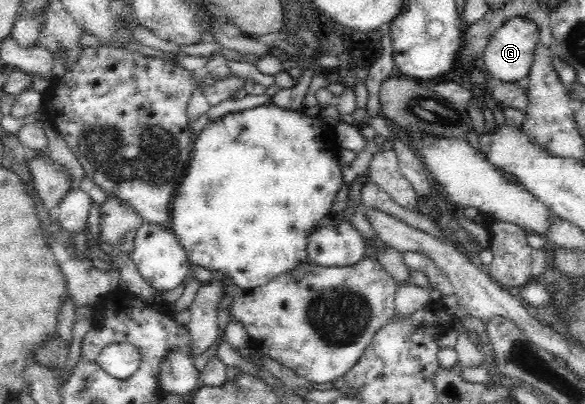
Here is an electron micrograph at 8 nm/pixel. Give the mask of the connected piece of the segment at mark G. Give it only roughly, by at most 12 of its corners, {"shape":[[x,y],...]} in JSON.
{"shape":[[527,16],[497,28],[482,54],[492,78],[525,83],[539,43]]}

